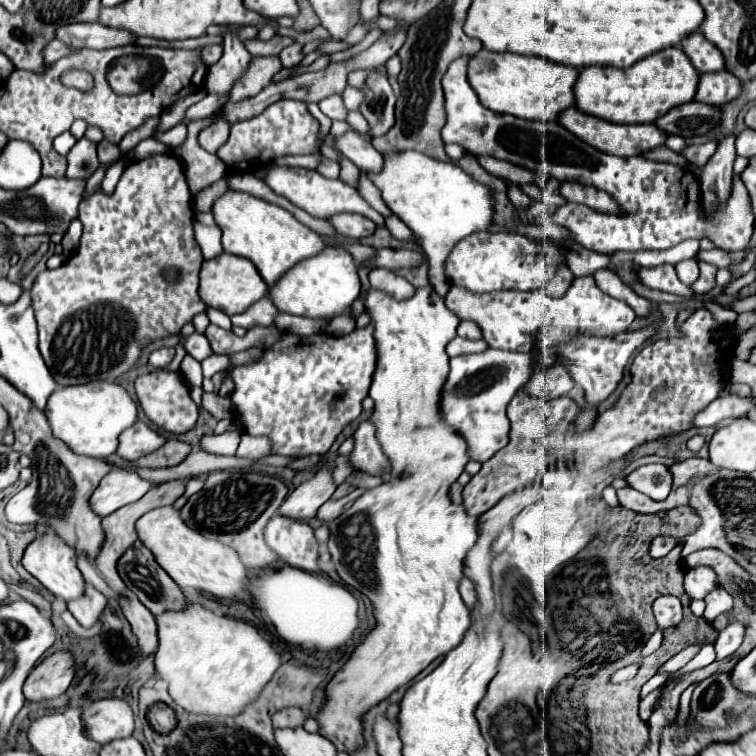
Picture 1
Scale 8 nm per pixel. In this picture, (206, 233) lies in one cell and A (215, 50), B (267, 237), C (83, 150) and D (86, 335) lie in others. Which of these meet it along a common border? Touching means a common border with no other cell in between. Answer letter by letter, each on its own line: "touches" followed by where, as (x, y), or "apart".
A: apart
B: touches (219, 229)
C: apart
D: touches (195, 238)

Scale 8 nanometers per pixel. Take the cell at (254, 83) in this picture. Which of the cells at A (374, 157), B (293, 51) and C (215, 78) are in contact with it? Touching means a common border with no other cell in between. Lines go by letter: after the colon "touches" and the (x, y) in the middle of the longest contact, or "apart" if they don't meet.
A: apart
B: touches (280, 61)
C: touches (242, 74)

